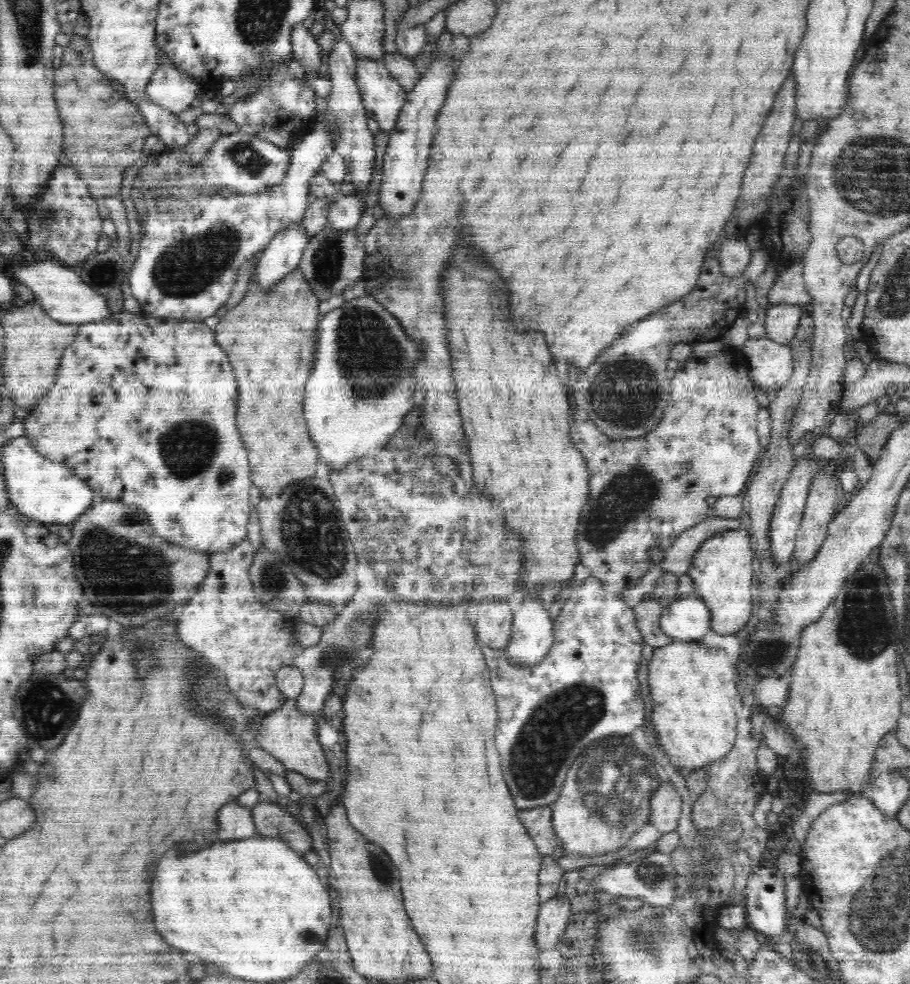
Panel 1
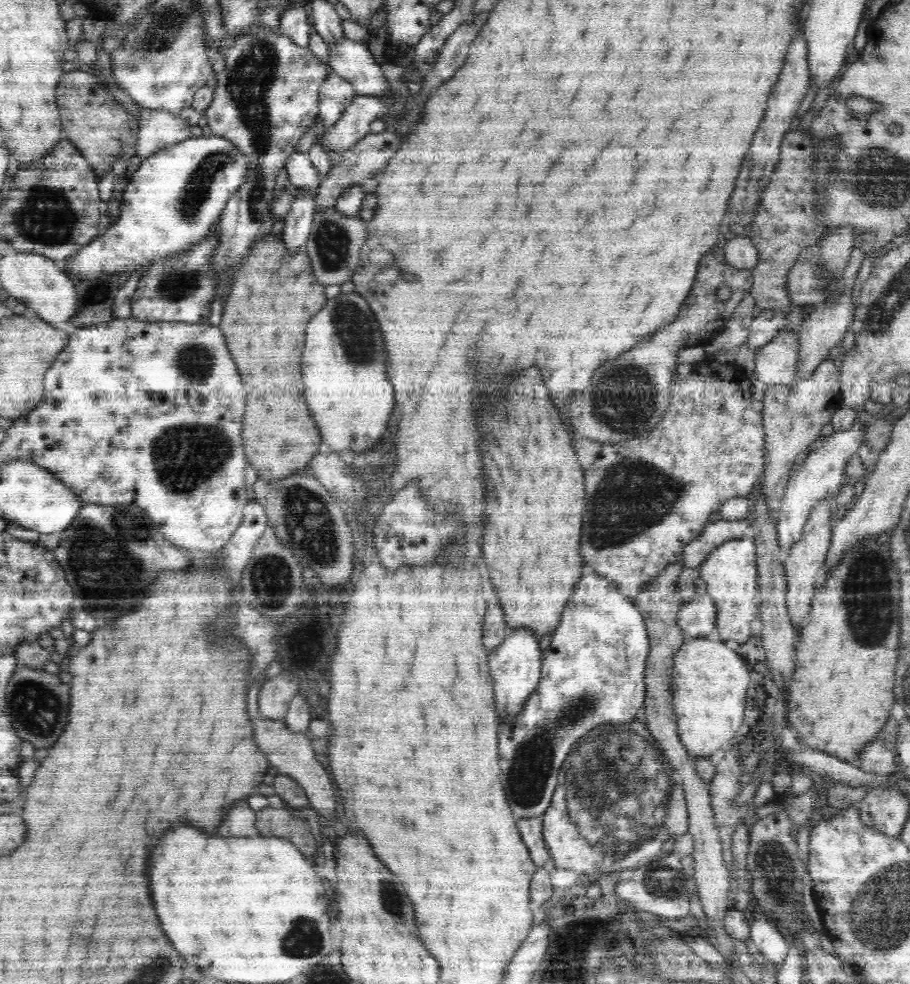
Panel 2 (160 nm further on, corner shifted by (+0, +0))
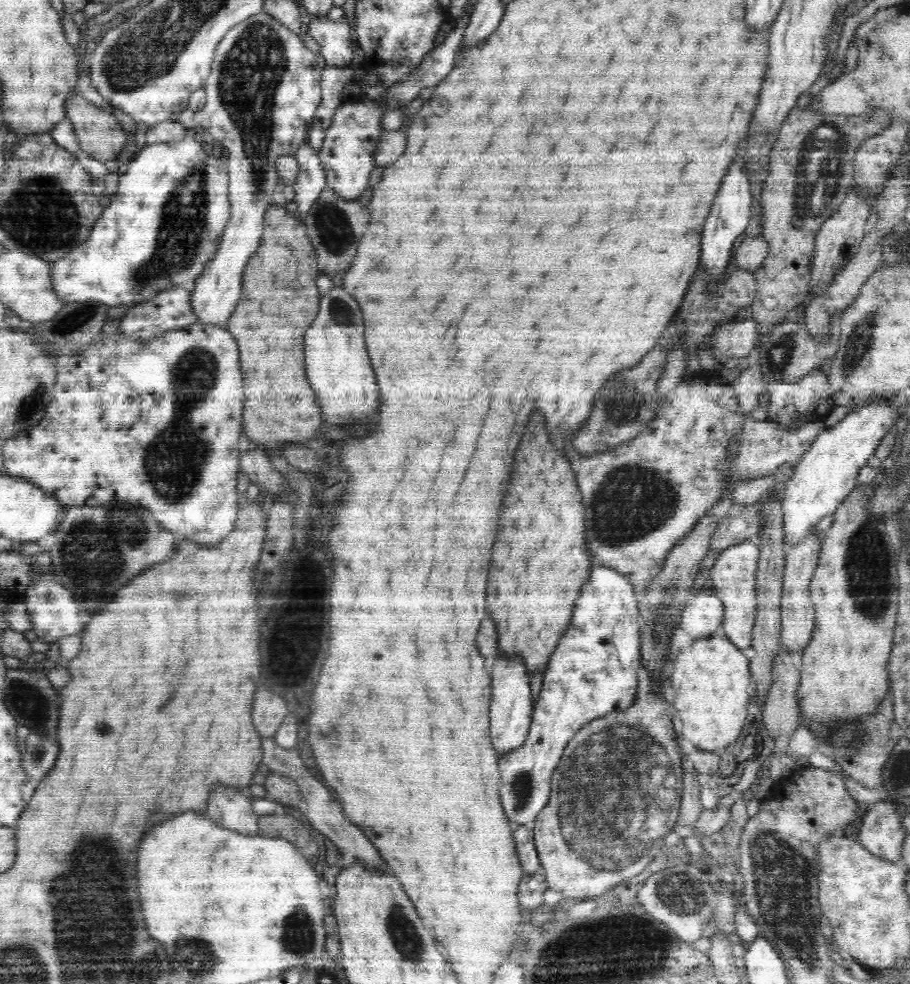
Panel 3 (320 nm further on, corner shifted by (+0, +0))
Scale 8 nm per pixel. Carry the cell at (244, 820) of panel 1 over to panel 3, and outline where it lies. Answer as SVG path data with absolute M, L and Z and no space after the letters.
M216 786L216 794L206 808L206 818L210 821L242 834L258 832L258 817L252 808L252 797L248 791L228 790L226 786Z

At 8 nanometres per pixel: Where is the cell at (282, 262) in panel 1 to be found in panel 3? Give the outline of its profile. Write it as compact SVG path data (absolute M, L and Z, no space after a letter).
M308 142L299 146L293 154L299 160L300 172L293 184L295 190L295 212L298 219L304 223L308 209L319 199L320 193L327 185L326 173L319 160L318 153Z

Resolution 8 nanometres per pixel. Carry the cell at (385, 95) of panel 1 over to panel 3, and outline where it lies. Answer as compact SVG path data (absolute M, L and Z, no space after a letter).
M344 16L340 20L312 18L308 25L308 32L320 45L319 53L326 64L340 68L350 68L354 58L351 43L350 20Z

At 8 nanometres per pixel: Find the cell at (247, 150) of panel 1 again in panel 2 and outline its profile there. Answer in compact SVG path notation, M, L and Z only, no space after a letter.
M205 133L202 138L170 144L150 155L141 162L133 173L130 182L123 190L118 218L97 236L95 241L82 248L78 254L68 257L60 264L77 283L82 280L96 280L100 276L117 276L126 272L128 276L136 270L148 270L148 262L152 258L160 258L160 254L168 254L168 250L180 250L180 246L188 246L188 242L196 242L208 226L218 223L228 199L245 182L248 173L246 158L228 139Z

